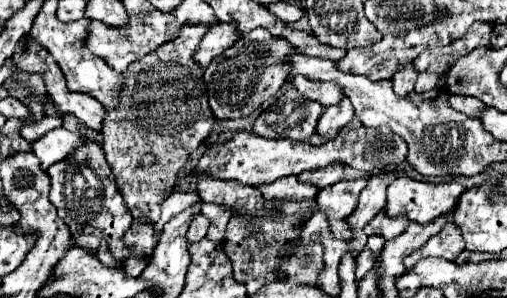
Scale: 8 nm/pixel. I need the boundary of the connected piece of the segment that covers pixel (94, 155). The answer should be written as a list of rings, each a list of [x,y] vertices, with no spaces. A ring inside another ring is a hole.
[[[84,141],[84,145],[70,159],[54,163],[52,167],[48,167],[46,173],[52,183],[50,201],[58,209],[60,219],[66,221],[66,225],[70,227],[74,245],[86,249],[92,255],[98,253],[100,239],[86,241],[84,227],[100,229],[104,233],[104,241],[106,241],[110,253],[114,253],[114,257],[118,257],[118,261],[124,263],[130,257],[130,249],[126,249],[126,245],[122,243],[122,237],[124,237],[126,229],[130,229],[134,219],[132,219],[130,211],[126,209],[122,195],[118,193],[114,173],[110,169],[110,165],[106,163],[102,147],[94,141]]]

